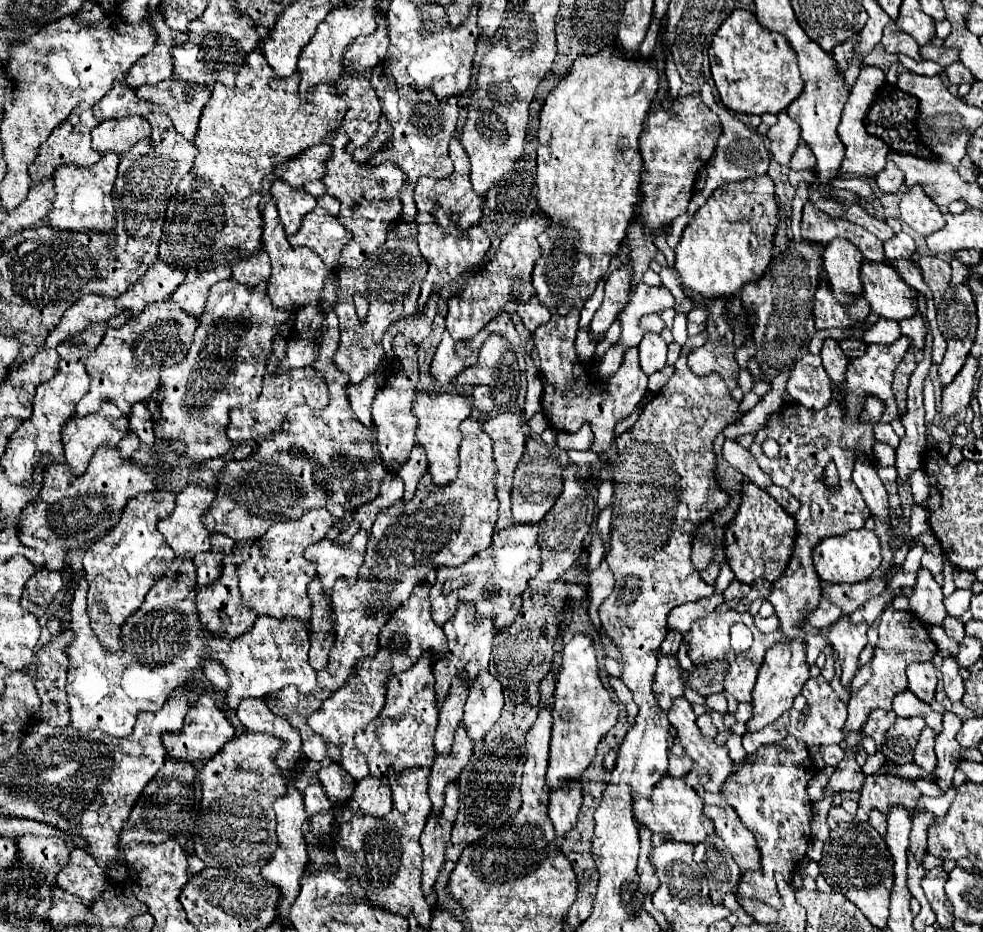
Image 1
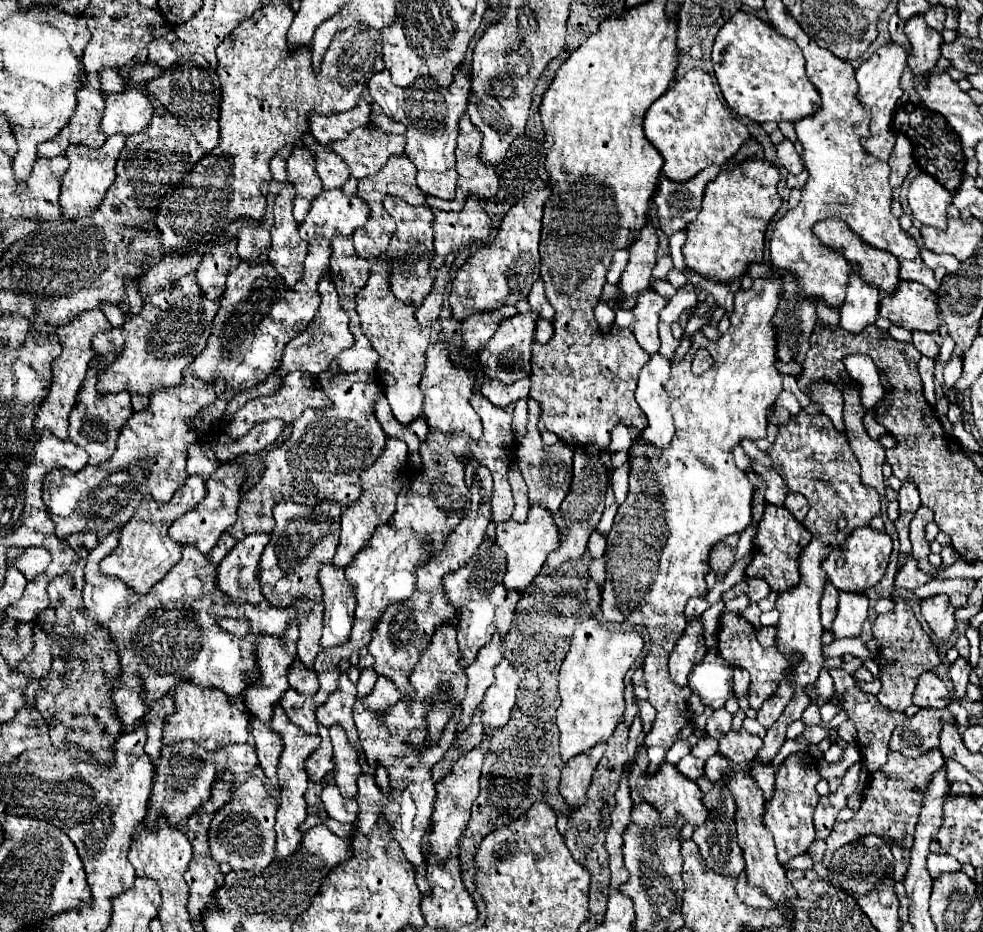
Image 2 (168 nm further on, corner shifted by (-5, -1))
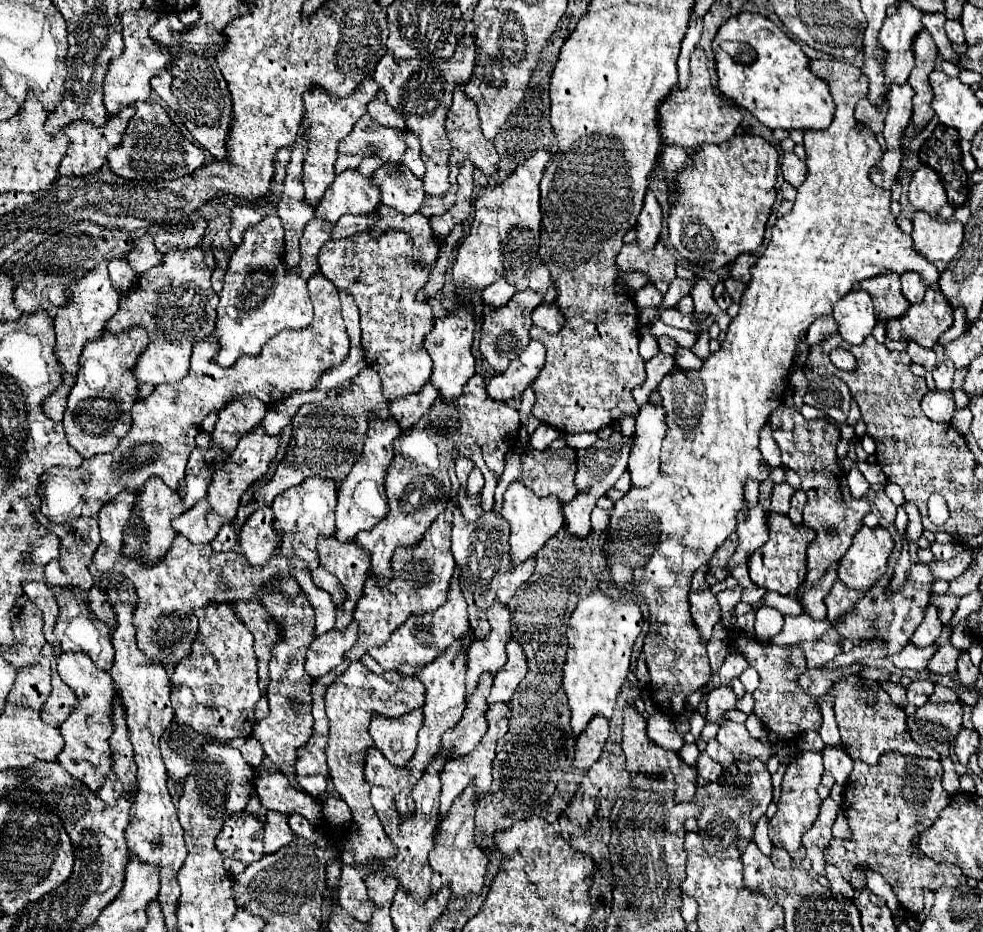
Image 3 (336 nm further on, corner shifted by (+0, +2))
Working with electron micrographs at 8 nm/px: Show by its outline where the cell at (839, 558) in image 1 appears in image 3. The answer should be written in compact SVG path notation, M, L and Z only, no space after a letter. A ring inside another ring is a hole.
M862 527L848 553L842 557L838 577L858 591L868 591L886 571L894 541L884 527Z

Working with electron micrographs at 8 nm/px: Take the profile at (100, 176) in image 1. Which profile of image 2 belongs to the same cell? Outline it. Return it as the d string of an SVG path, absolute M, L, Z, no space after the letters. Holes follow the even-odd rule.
M117 134L117 136L109 136L105 140L103 148L99 148L99 150L89 150L85 146L73 146L67 150L69 168L63 176L61 196L59 196L63 216L67 216L71 220L73 218L85 218L87 214L91 214L99 208L101 200L105 198L107 190L111 188L111 184L115 180L115 164L119 160L123 146L125 146L125 136Z

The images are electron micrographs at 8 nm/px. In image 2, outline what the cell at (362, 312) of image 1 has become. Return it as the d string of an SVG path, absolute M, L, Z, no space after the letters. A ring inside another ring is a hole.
M373 266L365 288L357 296L357 314L361 318L361 328L369 338L371 346L381 354L377 364L377 378L383 386L383 392L391 404L393 416L399 424L409 426L421 416L423 392L419 390L421 372L425 368L425 350L429 346L431 328L421 328L415 320L415 306L397 300L389 292L387 266Z

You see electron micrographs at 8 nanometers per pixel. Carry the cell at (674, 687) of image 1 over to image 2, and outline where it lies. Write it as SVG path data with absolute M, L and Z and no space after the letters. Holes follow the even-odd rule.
M697 618L685 628L685 632L677 640L677 644L669 656L669 674L671 674L671 680L679 688L687 686L687 676L689 676L691 668L695 664L699 664L703 660L703 656L707 654L701 634L703 634L703 628L701 628L701 620Z

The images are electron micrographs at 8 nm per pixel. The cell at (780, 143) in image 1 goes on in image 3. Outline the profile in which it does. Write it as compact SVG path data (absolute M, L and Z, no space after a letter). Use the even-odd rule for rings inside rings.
M784 153L782 177L792 187L798 187L804 181L804 177L806 177L806 163L796 153Z

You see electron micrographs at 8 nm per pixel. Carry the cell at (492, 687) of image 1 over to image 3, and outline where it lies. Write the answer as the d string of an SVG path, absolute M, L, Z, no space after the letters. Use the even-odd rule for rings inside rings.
M510 639L506 645L506 653L508 653L508 661L506 665L500 669L500 673L496 673L494 683L492 683L492 691L488 695L488 703L498 703L498 701L510 701L512 693L516 691L516 687L520 685L520 681L526 677L528 673L528 659L526 653L522 649L522 645L516 639Z

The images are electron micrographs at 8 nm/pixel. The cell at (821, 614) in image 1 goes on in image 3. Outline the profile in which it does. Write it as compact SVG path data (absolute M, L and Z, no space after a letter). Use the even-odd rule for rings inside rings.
M834 561L812 589L802 591L800 603L802 603L804 611L810 617L814 617L814 619L827 618L827 608L824 599L828 595L834 581L838 578L838 567L840 567L840 561Z

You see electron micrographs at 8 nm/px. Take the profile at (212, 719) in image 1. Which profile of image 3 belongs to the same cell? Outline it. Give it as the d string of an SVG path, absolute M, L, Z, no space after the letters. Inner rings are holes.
M212 603L196 609L198 635L192 641L192 653L184 657L172 675L172 707L178 723L210 735L212 739L248 737L252 733L254 705L260 699L256 655L252 651L252 633L236 619L226 603Z

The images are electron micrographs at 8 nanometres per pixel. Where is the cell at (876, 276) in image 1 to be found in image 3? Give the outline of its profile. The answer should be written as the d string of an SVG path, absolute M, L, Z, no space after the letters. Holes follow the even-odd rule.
M928 289L924 303L912 305L900 319L886 325L888 337L894 341L914 341L926 349L934 349L944 331L954 323L948 299L936 289Z

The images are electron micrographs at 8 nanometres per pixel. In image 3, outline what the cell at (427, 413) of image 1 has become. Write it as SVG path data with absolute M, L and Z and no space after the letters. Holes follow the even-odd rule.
M464 305L442 319L436 319L434 331L426 337L426 351L434 361L430 383L440 391L442 399L454 403L464 391L464 385L474 375L474 355L472 355L472 337L474 337L474 311L470 305Z

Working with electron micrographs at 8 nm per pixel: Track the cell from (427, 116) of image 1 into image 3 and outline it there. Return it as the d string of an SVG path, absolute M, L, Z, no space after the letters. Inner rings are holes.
M466 33L460 37L450 61L440 61L434 57L396 61L392 53L386 53L376 65L376 71L372 75L372 79L386 93L388 105L394 107L406 119L406 127L418 133L420 137L422 161L426 165L426 175L422 181L426 195L444 195L450 189L448 183L450 141L444 131L444 119L452 105L452 93L456 85L466 85L468 77L472 75L472 69L474 69L474 35Z

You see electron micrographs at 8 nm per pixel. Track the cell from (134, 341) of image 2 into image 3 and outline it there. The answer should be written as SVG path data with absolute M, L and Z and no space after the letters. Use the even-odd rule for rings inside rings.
M200 245L186 251L168 251L162 265L146 271L138 279L136 289L122 297L118 313L108 323L128 323L128 327L144 325L152 339L134 367L138 381L160 385L180 381L188 373L192 345L208 337L216 323L218 295L210 287L214 267L216 263L212 253L208 249L200 249Z

